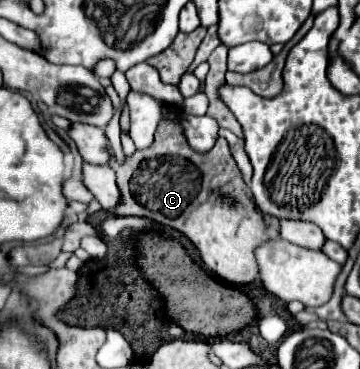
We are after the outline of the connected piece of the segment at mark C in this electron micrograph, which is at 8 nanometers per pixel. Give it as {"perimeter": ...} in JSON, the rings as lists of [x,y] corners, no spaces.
{"perimeter":[[[162,119],[162,123],[158,123],[154,143],[148,149],[134,151],[134,155],[128,155],[124,163],[118,163],[116,157],[110,153],[110,167],[116,171],[118,187],[122,191],[122,203],[108,213],[116,217],[146,217],[158,225],[172,227],[184,233],[198,247],[204,265],[228,283],[244,285],[258,277],[254,249],[260,243],[278,237],[278,219],[260,213],[254,199],[246,191],[242,191],[242,185],[246,183],[242,181],[242,173],[232,159],[224,137],[218,137],[216,145],[210,151],[198,153],[186,143],[186,137],[182,135],[182,125],[176,119]]]}

